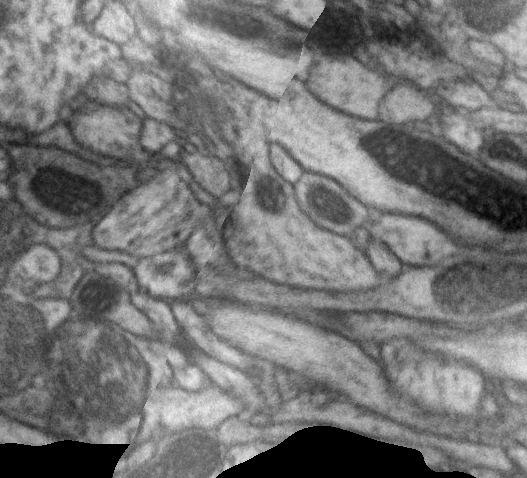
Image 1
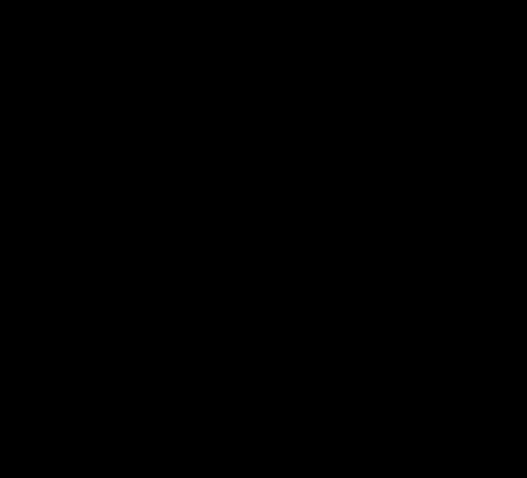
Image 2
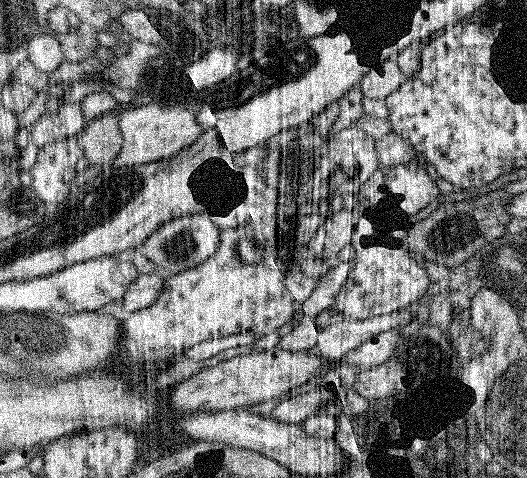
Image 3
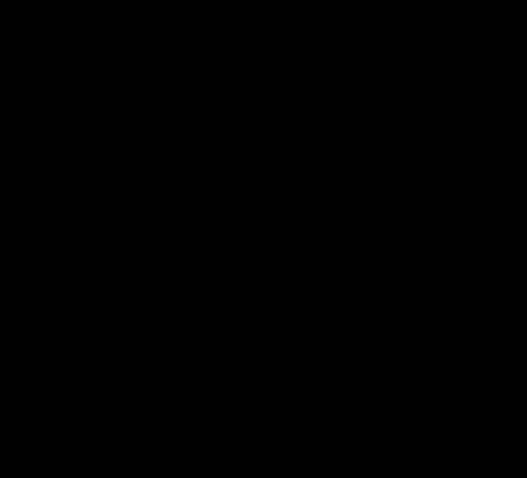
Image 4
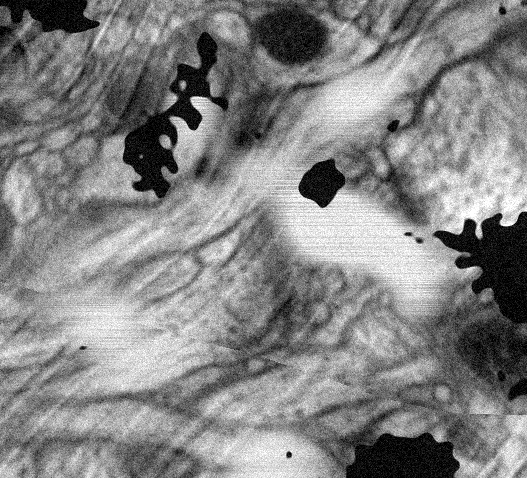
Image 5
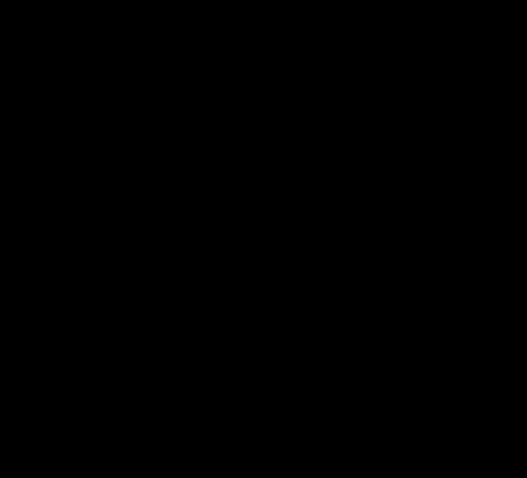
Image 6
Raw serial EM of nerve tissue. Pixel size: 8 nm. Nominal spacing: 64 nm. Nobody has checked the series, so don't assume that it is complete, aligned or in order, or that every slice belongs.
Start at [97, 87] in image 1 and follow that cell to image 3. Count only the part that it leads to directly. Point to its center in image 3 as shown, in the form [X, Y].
[391, 150]

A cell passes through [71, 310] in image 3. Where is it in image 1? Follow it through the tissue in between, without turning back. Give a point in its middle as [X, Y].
[410, 242]

